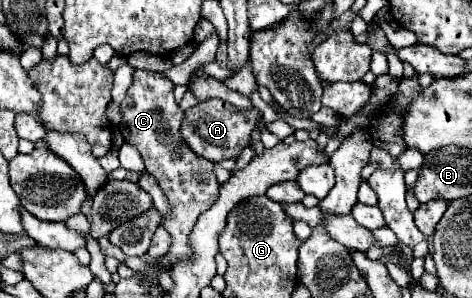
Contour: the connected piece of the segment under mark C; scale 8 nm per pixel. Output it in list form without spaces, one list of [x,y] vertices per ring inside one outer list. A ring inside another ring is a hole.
[[[133,70],[133,82],[127,90],[125,100],[121,102],[121,116],[119,130],[131,146],[139,150],[145,162],[145,170],[157,180],[159,188],[165,192],[171,204],[171,216],[163,216],[163,226],[171,230],[171,250],[165,254],[159,262],[155,262],[159,268],[169,268],[177,258],[189,256],[187,236],[191,234],[193,224],[197,222],[199,214],[209,210],[217,196],[219,196],[219,182],[213,172],[213,164],[205,158],[195,156],[179,134],[179,124],[183,120],[183,110],[173,98],[175,84],[157,72],[147,70]]]

